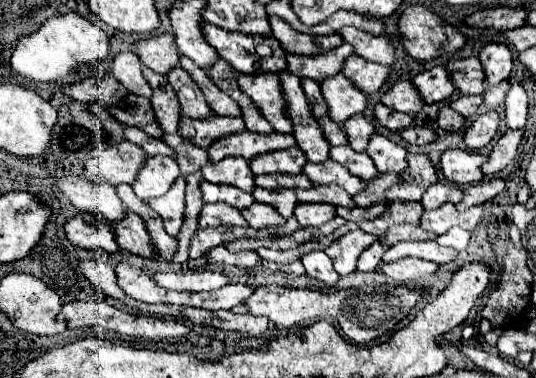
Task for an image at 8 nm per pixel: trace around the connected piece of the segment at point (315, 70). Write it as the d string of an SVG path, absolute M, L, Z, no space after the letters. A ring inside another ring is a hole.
M340 44L338 48L332 48L328 52L312 54L312 56L302 56L302 54L290 54L286 52L286 62L288 62L288 72L294 72L294 76L304 76L310 80L324 80L328 76L334 76L340 72L344 60L352 54L350 44Z

